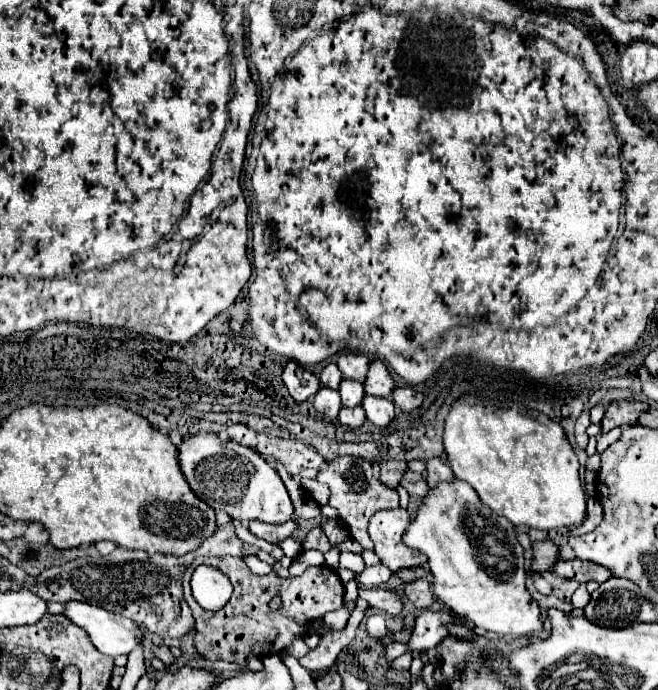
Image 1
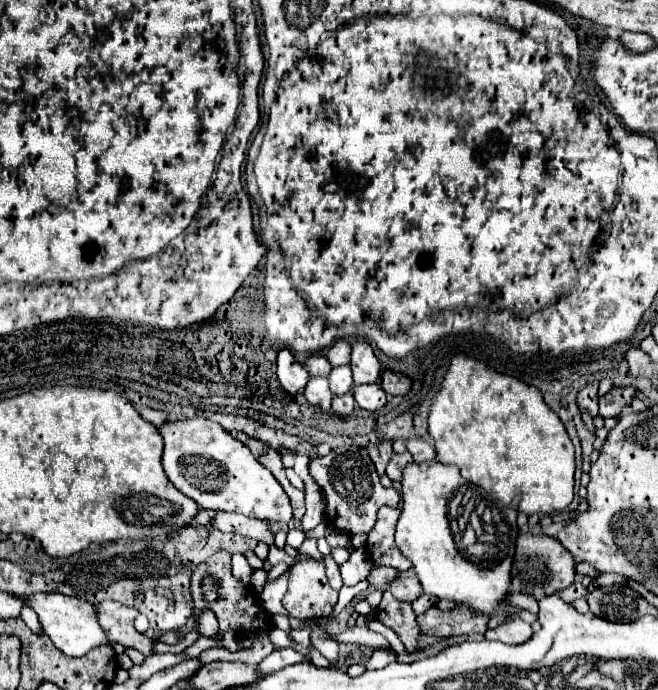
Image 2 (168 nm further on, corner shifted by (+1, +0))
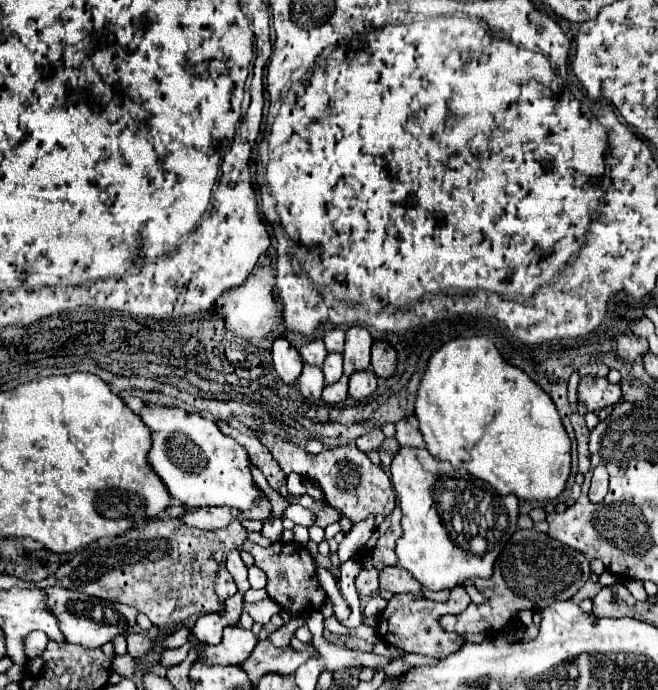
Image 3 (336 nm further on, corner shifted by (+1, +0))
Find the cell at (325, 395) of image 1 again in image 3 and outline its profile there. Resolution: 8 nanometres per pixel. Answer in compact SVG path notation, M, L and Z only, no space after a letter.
M303 367L303 375L299 379L299 389L301 395L311 401L311 403L321 403L321 393L325 389L325 379L323 379L323 371L319 367Z

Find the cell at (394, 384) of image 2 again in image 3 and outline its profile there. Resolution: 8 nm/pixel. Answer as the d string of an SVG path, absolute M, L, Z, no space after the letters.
M375 341L373 343L373 353L371 353L371 367L373 373L381 379L389 379L397 373L397 353L393 347L385 341Z

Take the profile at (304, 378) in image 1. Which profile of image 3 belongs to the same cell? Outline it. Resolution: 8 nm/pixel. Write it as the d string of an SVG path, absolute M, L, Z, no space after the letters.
M277 339L273 343L273 363L275 363L277 375L287 385L293 385L303 371L301 355L287 339Z

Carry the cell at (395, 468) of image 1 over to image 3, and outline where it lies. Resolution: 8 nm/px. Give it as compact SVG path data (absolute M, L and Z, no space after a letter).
M375 427L375 429L371 429L369 433L365 433L363 437L359 437L359 439L355 441L355 445L357 445L361 451L369 453L369 451L377 451L383 441L385 441L383 431L381 431L379 427Z

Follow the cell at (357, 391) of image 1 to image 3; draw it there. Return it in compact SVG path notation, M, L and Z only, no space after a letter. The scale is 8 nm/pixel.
M327 355L325 359L325 365L323 365L323 373L325 373L325 383L331 385L331 383L337 383L337 379L341 379L343 375L343 359L341 355Z

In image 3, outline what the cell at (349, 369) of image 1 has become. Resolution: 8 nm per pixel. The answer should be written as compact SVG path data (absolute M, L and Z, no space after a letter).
M331 329L325 333L323 337L325 347L329 353L343 353L343 345L345 345L345 331L343 329Z

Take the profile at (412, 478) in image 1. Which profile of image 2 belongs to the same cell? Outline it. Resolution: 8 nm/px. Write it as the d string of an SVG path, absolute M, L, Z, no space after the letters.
M408 451L401 454L393 452L392 457L386 467L386 474L392 481L401 481L402 470L412 462L413 457Z

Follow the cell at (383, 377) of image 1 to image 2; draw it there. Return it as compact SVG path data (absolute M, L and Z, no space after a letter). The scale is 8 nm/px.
M357 341L351 345L351 371L355 385L369 385L381 381L381 363L367 341Z

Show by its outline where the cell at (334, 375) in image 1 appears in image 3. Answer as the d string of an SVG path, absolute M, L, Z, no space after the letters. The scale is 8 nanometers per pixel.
M315 339L315 341L307 343L307 345L303 345L299 349L299 353L301 353L301 357L303 357L305 363L315 365L315 367L323 367L325 357L327 357L327 349L325 349L325 345L323 345L321 339Z

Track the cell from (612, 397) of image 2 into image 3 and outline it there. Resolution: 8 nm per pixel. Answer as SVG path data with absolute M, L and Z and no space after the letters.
M587 377L579 383L579 413L585 415L587 411L599 411L611 407L623 399L621 387L611 385L605 377Z

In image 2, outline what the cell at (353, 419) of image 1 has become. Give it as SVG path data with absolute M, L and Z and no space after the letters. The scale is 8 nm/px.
M349 393L349 395L335 395L331 407L333 407L333 413L335 413L335 415L341 415L341 417L353 413L353 409L355 409L353 393Z

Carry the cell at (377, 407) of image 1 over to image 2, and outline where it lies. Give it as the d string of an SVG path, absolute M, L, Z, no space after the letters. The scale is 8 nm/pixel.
M375 383L375 385L355 385L353 395L355 395L357 405L361 409L367 409L367 411L379 411L387 401L385 391L381 389L379 383Z

